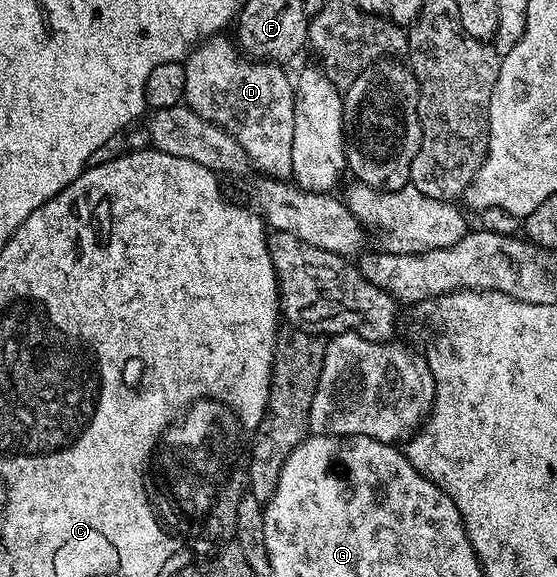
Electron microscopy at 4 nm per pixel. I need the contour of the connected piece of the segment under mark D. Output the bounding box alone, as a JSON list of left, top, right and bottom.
[184,33,295,180]

